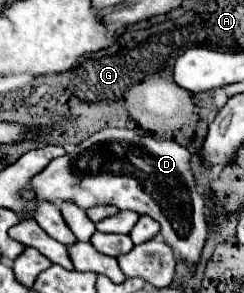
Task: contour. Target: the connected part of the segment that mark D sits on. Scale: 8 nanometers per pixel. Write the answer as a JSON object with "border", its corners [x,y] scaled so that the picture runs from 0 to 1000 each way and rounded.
{"border":[[[430,437],[430,444],[414,444],[414,451],[381,457],[381,464],[365,464],[348,485],[332,485],[299,526],[266,526],[266,532],[250,532],[250,539],[209,546],[201,567],[193,567],[176,587],[160,587],[160,594],[135,608],[127,628],[135,628],[135,648],[152,655],[152,683],[201,683],[201,689],[225,689],[225,683],[299,683],[299,689],[307,689],[324,710],[340,710],[340,717],[357,717],[357,710],[373,710],[373,703],[398,703],[398,696],[463,696],[463,703],[480,703],[488,717],[545,717],[545,724],[561,724],[570,737],[586,737],[586,730],[594,730],[594,737],[619,737],[627,751],[643,751],[643,758],[660,765],[660,799],[676,805],[676,819],[693,826],[693,840],[717,853],[717,867],[725,867],[734,881],[766,887],[775,901],[799,901],[799,894],[816,887],[816,874],[824,874],[824,853],[832,853],[832,833],[840,833],[840,812],[848,812],[848,751],[840,751],[840,683],[832,683],[832,669],[807,655],[799,608],[791,608],[791,587],[783,587],[775,553],[783,553],[783,526],[775,526],[750,498],[734,498],[725,485],[701,485],[701,478],[635,478],[635,471],[619,471],[619,464],[570,464],[553,444],[520,444],[520,437]]]}

